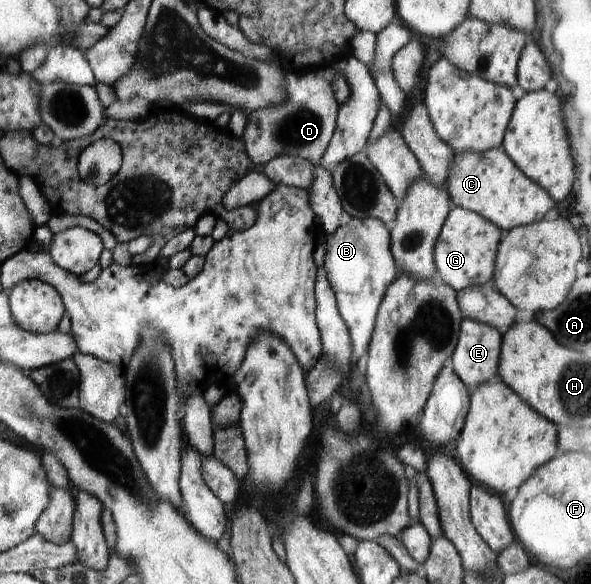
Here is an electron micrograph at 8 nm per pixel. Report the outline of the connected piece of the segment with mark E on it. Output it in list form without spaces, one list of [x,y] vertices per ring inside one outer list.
[[[464,318],[459,327],[459,335],[454,354],[451,356],[454,373],[466,388],[490,382],[499,373],[503,337],[488,325]]]

